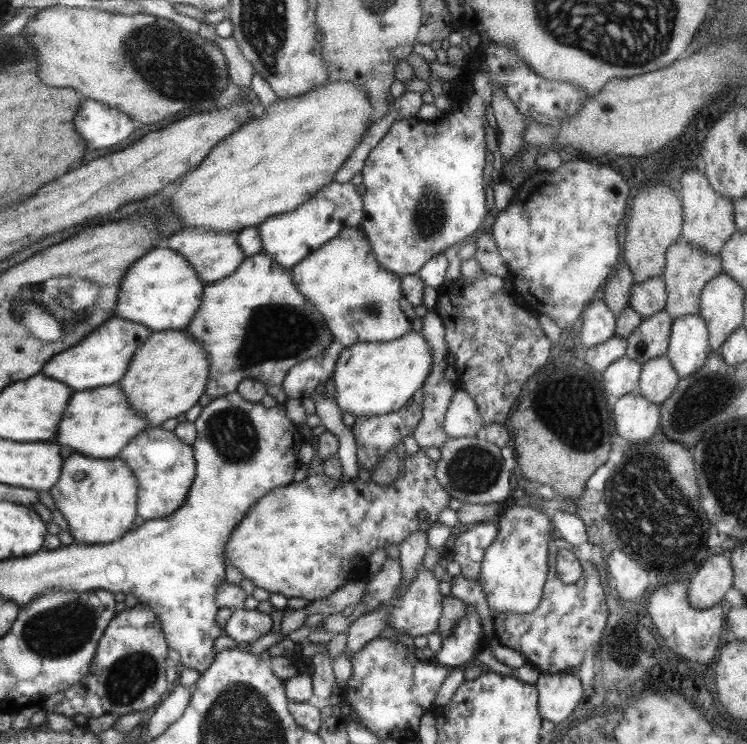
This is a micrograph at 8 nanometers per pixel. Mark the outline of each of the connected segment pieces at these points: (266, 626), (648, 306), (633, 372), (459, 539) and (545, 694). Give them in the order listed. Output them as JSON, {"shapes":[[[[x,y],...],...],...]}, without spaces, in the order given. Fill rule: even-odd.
{"shapes":[[[[235,609],[225,624],[223,635],[244,647],[269,634],[271,625],[269,616],[259,613],[256,609]]],[[[662,276],[647,278],[639,284],[633,284],[628,306],[641,316],[653,316],[655,312],[664,310],[666,304],[666,281]]],[[[621,356],[605,368],[605,374],[601,374],[603,376],[603,388],[607,388],[607,392],[611,396],[621,398],[630,391],[637,390],[641,372],[642,365],[638,361]]],[[[489,520],[475,523],[471,528],[452,537],[452,560],[460,566],[460,576],[471,582],[478,582],[483,552],[495,539],[497,532],[495,520]]],[[[541,673],[534,685],[538,689],[538,712],[543,720],[559,724],[579,704],[581,686],[573,674]]]]}

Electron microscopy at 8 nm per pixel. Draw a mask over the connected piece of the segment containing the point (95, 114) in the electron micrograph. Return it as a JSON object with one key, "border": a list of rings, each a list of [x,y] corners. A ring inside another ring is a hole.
{"border":[[[85,100],[79,106],[75,128],[91,148],[109,148],[134,132],[133,120],[127,113],[95,100]]]}

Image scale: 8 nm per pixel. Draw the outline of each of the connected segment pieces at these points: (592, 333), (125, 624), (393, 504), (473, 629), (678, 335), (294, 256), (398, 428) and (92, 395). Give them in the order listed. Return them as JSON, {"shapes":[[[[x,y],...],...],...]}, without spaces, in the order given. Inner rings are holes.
{"shapes":[[[[601,298],[591,300],[582,312],[579,340],[582,340],[583,346],[601,344],[614,336],[616,323],[617,316],[607,308]]],[[[137,603],[123,610],[110,621],[105,635],[98,641],[87,675],[73,687],[45,699],[40,708],[78,721],[99,718],[103,714],[121,716],[149,709],[149,706],[161,700],[163,692],[167,690],[165,654],[168,645],[165,642],[161,624],[149,608]]],[[[417,450],[413,454],[406,454],[404,457],[403,465],[399,466],[399,469],[403,469],[403,475],[397,474],[397,478],[390,484],[377,484],[371,479],[367,482],[362,482],[357,478],[345,478],[342,476],[340,480],[331,480],[330,477],[324,476],[321,472],[314,472],[311,475],[307,475],[304,479],[298,482],[287,484],[282,487],[275,487],[269,491],[263,498],[255,502],[254,506],[251,506],[247,514],[239,521],[239,526],[235,527],[235,530],[231,534],[231,538],[227,539],[227,544],[223,547],[224,562],[231,564],[233,568],[237,568],[242,574],[242,578],[251,580],[257,588],[263,588],[269,594],[281,594],[286,599],[301,598],[308,602],[312,602],[319,599],[325,599],[337,588],[344,585],[347,580],[355,579],[364,575],[365,563],[370,552],[375,548],[388,548],[388,544],[394,543],[399,546],[399,543],[407,539],[411,533],[415,531],[426,531],[431,525],[437,522],[437,513],[441,509],[448,506],[449,498],[447,498],[446,489],[439,484],[438,478],[435,477],[435,465],[436,462],[429,459],[423,450]],[[423,510],[425,512],[425,519],[419,519],[417,512]]],[[[469,605],[465,606],[464,616],[455,624],[453,631],[442,641],[439,651],[433,654],[436,664],[449,669],[459,667],[473,659],[486,640],[480,616]]],[[[699,314],[675,318],[670,328],[670,344],[666,356],[680,378],[689,376],[709,358],[710,333]]],[[[332,182],[294,211],[265,219],[257,225],[257,232],[261,238],[262,252],[265,252],[271,261],[289,269],[329,239],[334,239],[343,228],[359,225],[361,217],[362,198],[357,193],[356,186],[351,182]]],[[[412,403],[407,407],[399,408],[398,411],[389,414],[381,414],[377,416],[359,416],[351,426],[353,438],[355,438],[355,446],[357,446],[357,466],[359,469],[371,471],[375,464],[383,460],[383,456],[389,450],[395,449],[395,446],[405,438],[412,434],[412,431],[418,422],[422,419],[422,406]]],[[[118,384],[109,387],[97,387],[89,390],[74,391],[70,397],[71,404],[63,411],[63,420],[59,420],[59,436],[55,436],[55,444],[69,446],[73,453],[91,458],[113,459],[119,451],[149,426],[139,412],[126,404],[126,397]]]]}

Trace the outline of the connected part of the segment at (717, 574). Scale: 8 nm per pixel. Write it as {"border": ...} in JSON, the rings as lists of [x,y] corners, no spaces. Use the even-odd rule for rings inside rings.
{"border":[[[721,554],[709,555],[695,576],[688,580],[687,601],[690,608],[706,610],[717,605],[731,588],[731,566]]]}

